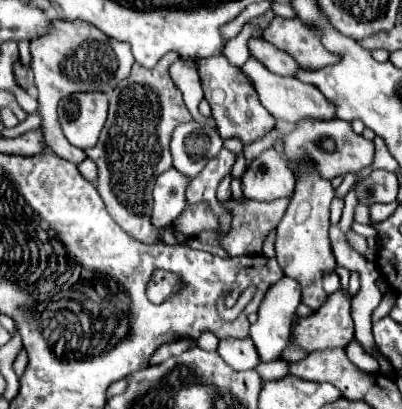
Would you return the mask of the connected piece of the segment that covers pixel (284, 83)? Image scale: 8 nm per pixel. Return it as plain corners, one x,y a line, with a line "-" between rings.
250,58
242,66
242,72
246,72
248,80
254,84
254,90
258,92
260,104
266,106
274,118
280,118
280,120
286,120
292,124
298,120
304,120
304,118
324,118
324,120
334,118
334,106
330,106
330,102
324,100
324,96
322,96
322,92
318,92
318,88
304,84
298,78
276,76
270,70
266,70
264,64
256,58

